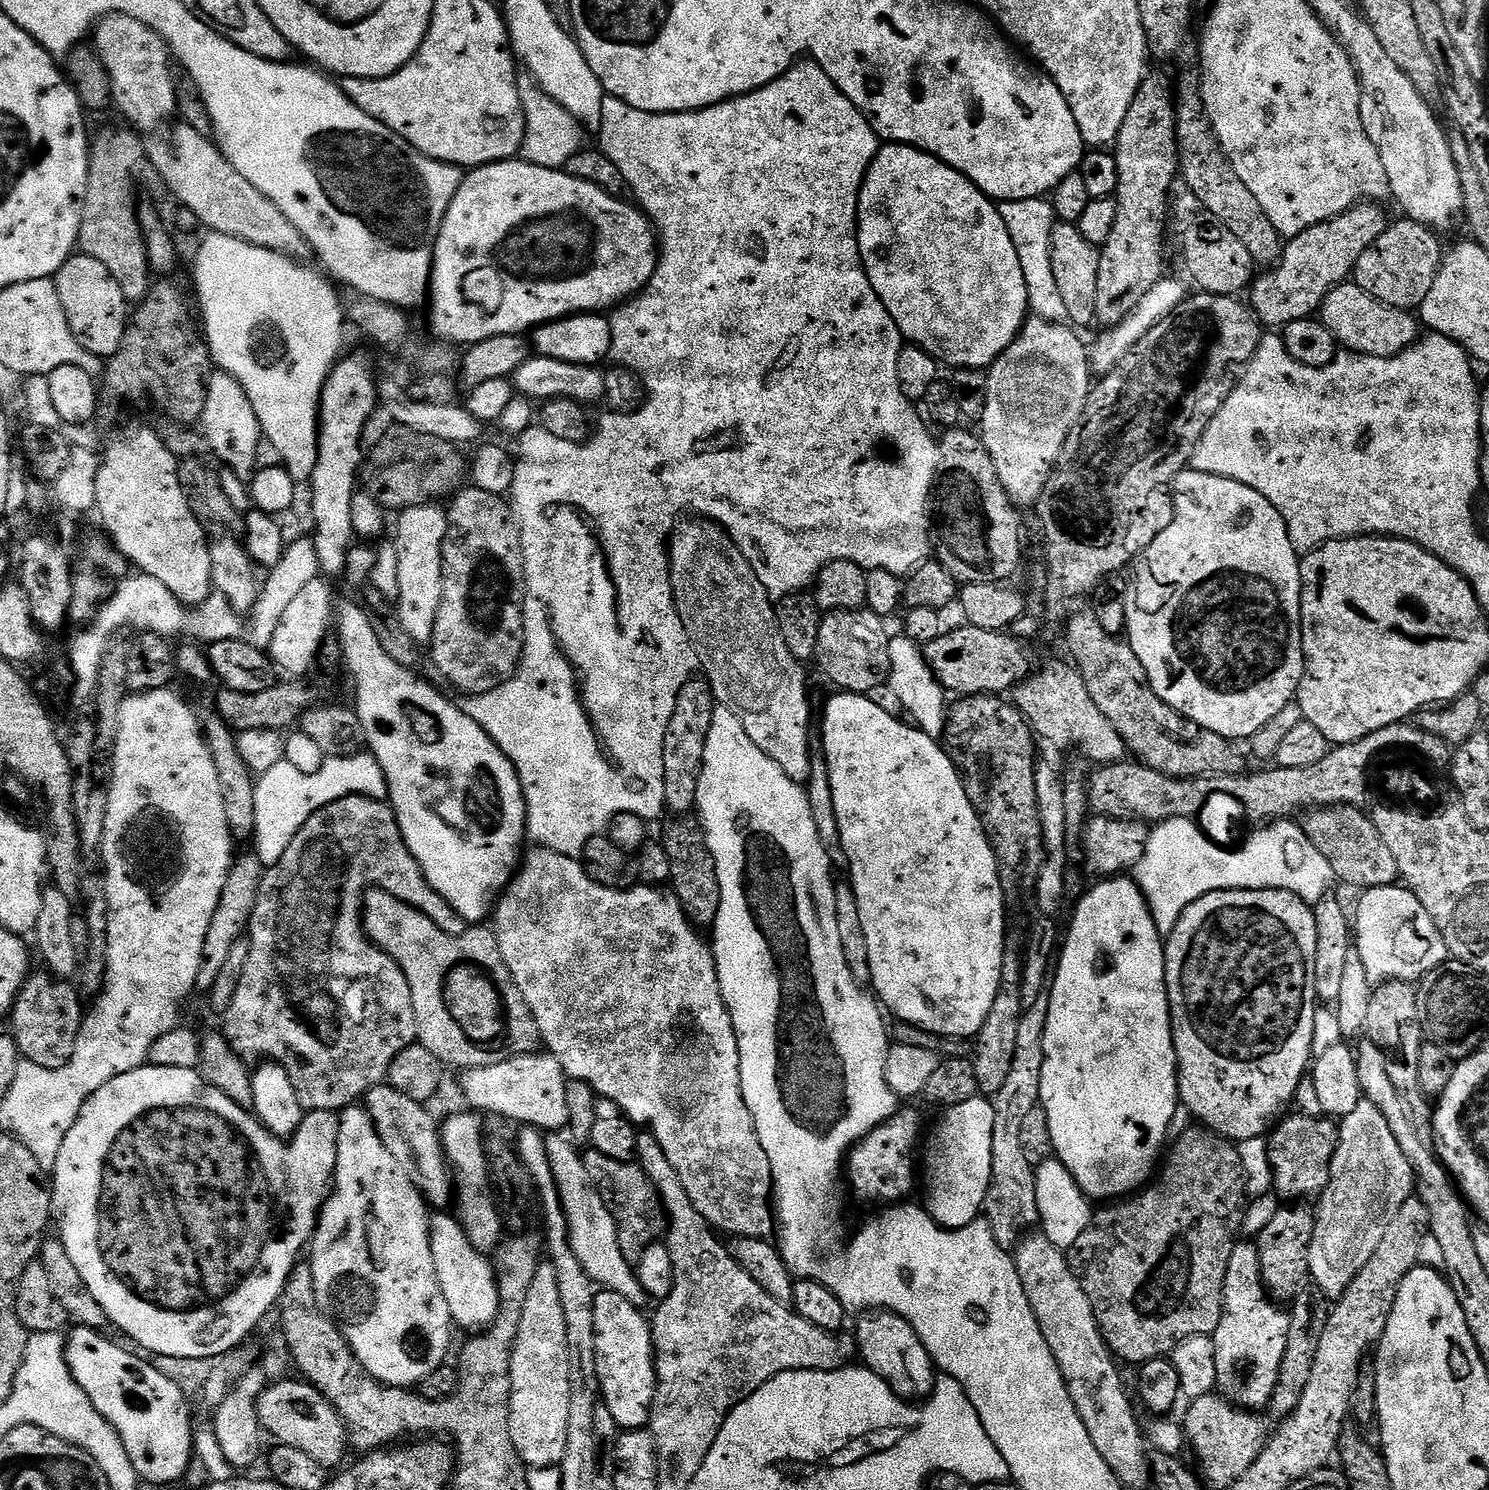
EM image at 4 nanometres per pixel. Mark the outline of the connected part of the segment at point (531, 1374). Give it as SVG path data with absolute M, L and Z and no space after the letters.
M551 1262L541 1263L534 1274L534 1282L530 1285L530 1295L526 1297L526 1306L522 1309L522 1322L518 1326L518 1338L512 1347L512 1397L510 1398L512 1413L510 1414L510 1438L514 1438L514 1450L518 1450L518 1458L529 1468L555 1468L562 1462L562 1454L566 1454L566 1429L570 1419L570 1382L568 1381L568 1355L566 1354L566 1317L562 1315L562 1302L558 1295L558 1272Z

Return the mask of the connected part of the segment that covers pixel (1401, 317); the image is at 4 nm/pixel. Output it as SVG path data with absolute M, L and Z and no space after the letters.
M1345 282L1330 290L1318 316L1328 327L1330 334L1334 334L1341 349L1346 348L1349 353L1356 352L1361 358L1395 358L1422 335L1422 325L1409 309L1378 302L1378 298L1366 294L1366 290L1362 290L1355 282Z

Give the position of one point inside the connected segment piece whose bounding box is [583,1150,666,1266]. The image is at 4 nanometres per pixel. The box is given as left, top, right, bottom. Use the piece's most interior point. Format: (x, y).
(634, 1203)

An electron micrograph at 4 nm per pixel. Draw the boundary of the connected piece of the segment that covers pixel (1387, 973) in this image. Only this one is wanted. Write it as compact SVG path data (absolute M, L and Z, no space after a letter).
M1404 886L1370 888L1354 908L1354 947L1361 954L1366 974L1373 985L1388 981L1419 982L1430 970L1449 959L1448 947L1434 926L1434 918L1426 914L1426 906Z

